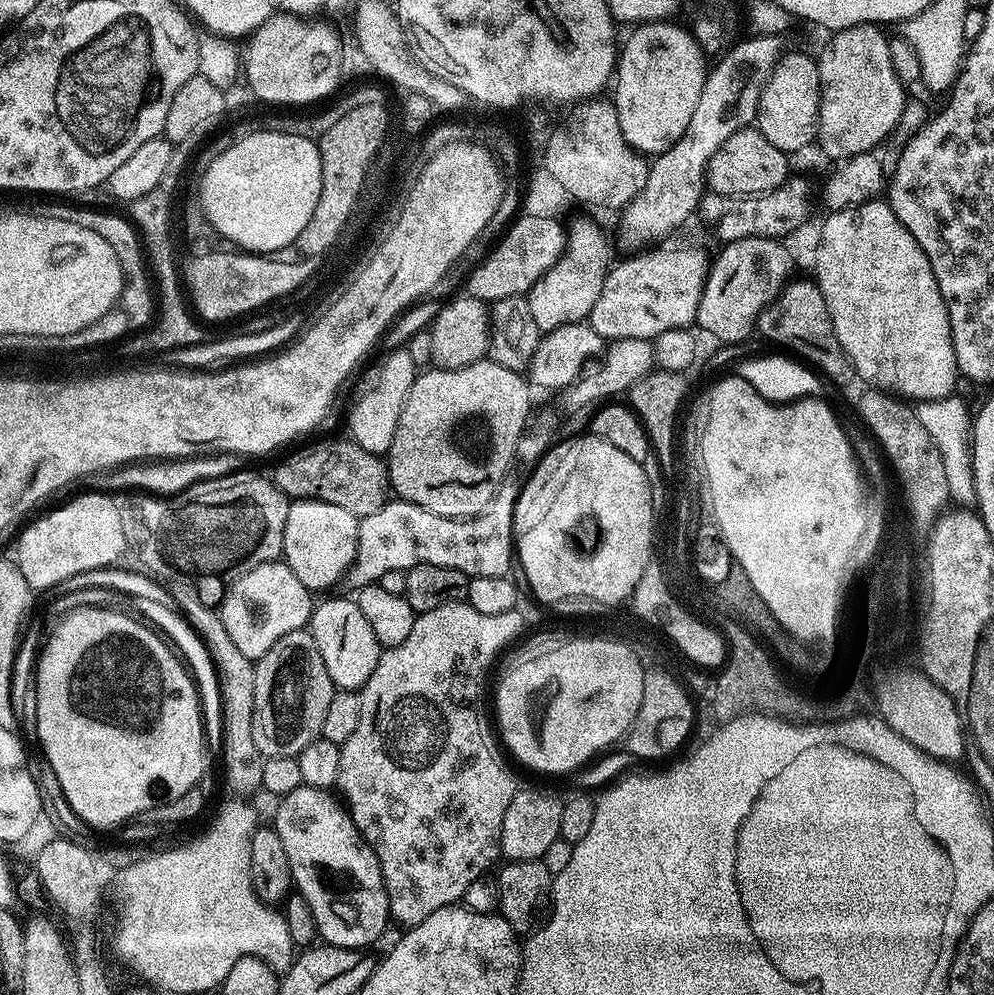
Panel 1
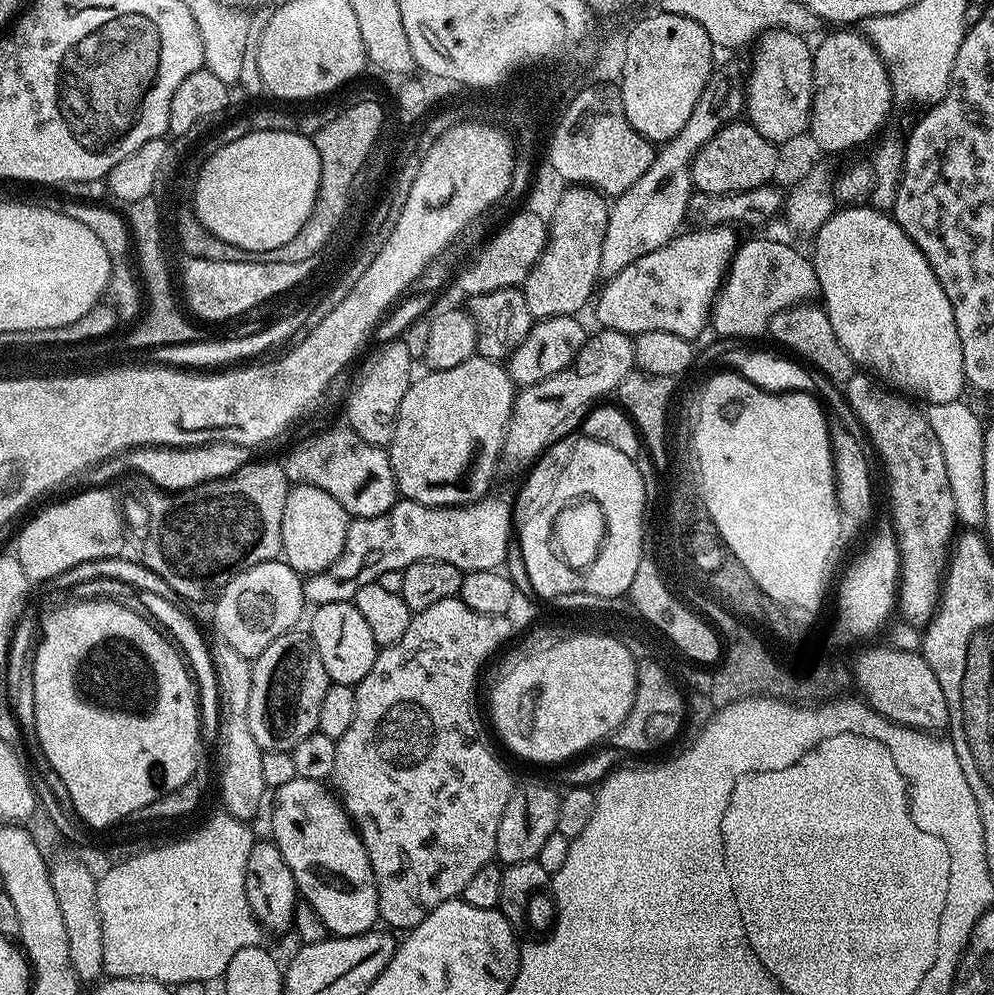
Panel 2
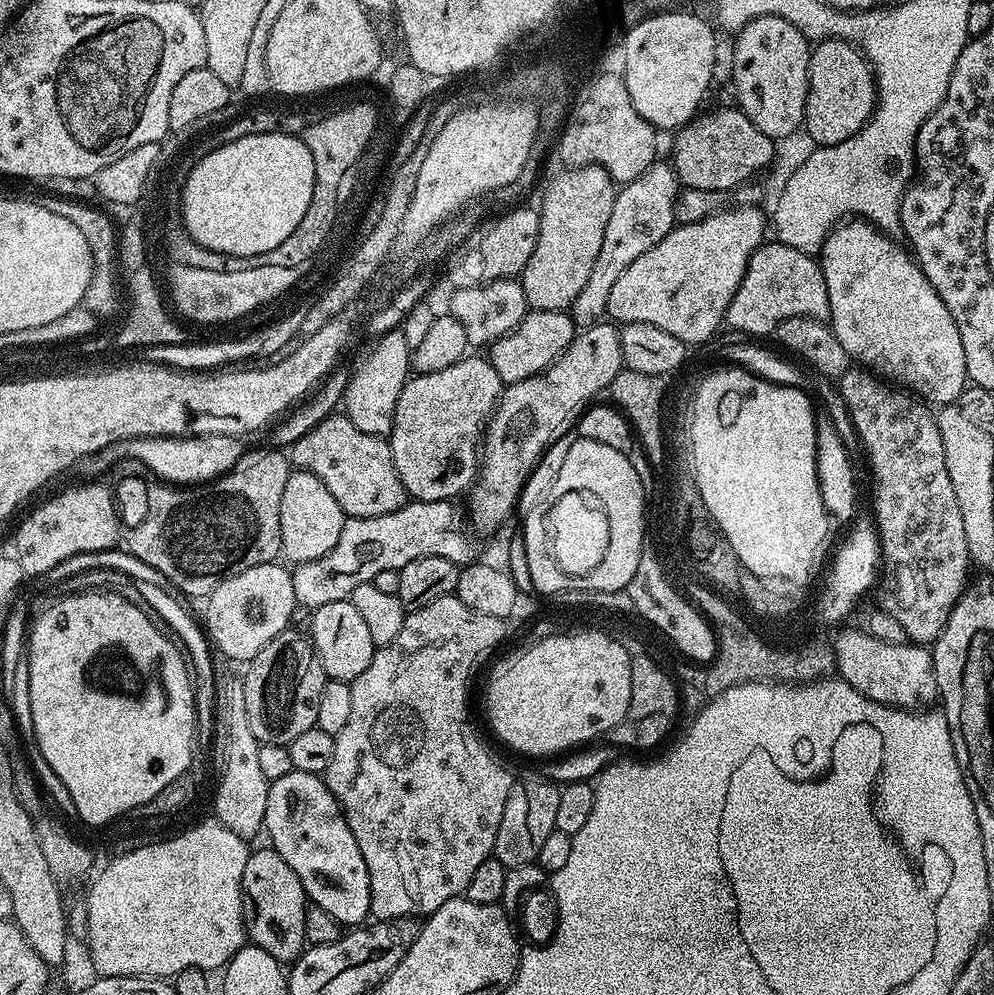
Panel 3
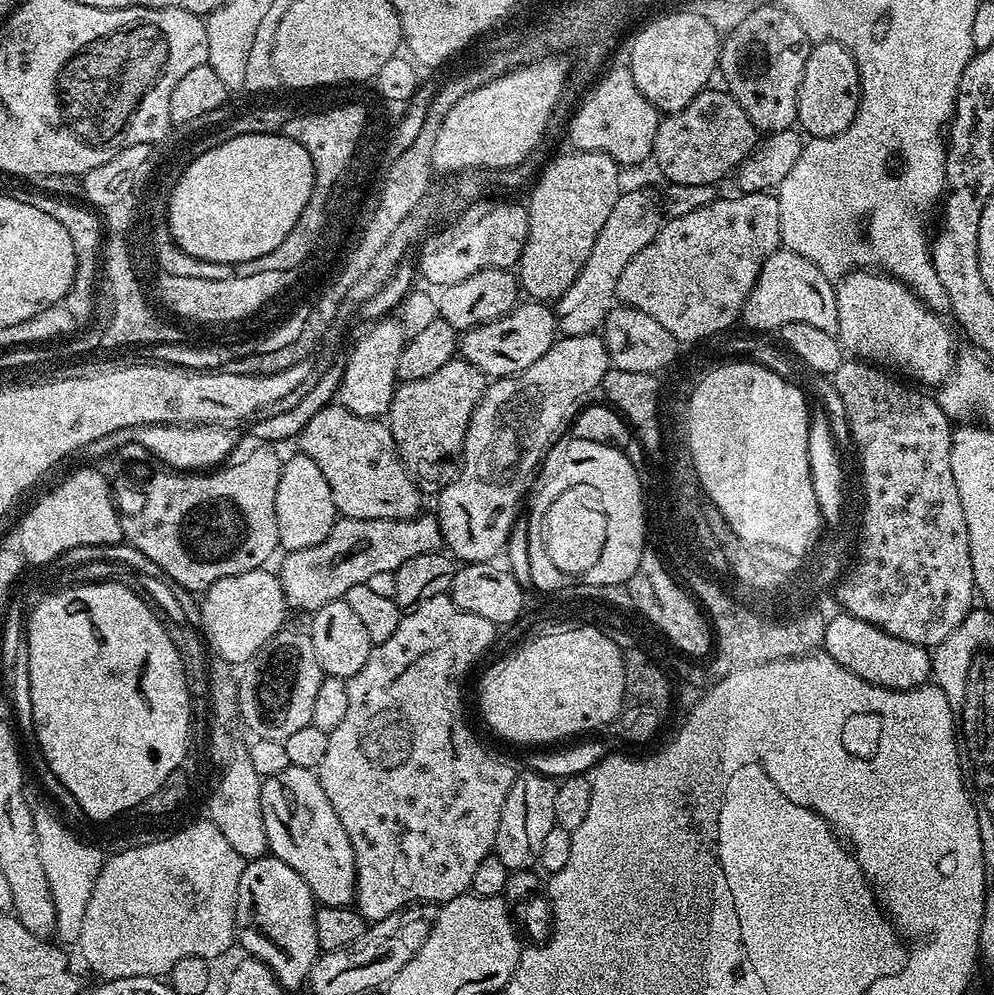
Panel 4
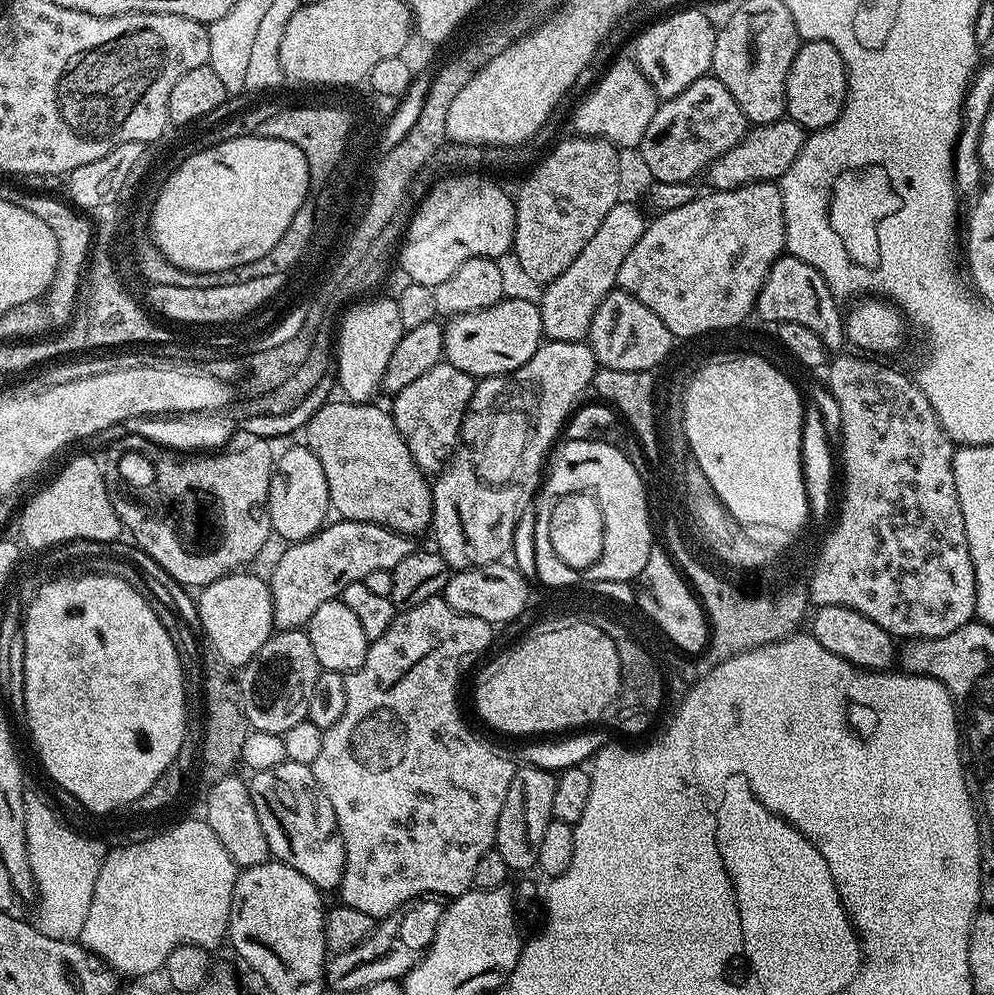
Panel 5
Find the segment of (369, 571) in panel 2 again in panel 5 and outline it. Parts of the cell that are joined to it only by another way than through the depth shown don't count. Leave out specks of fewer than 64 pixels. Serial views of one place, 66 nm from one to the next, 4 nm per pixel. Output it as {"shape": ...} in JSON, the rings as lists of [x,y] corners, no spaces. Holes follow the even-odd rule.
{"shape":[[[343,518],[335,522],[337,524],[329,523],[310,538],[289,543],[285,547],[288,549],[277,558],[272,576],[267,577],[274,606],[272,622],[277,629],[303,629],[325,602],[339,600],[346,586],[364,580],[373,570],[391,572],[406,554],[414,551],[413,537],[400,532],[370,522]]]}

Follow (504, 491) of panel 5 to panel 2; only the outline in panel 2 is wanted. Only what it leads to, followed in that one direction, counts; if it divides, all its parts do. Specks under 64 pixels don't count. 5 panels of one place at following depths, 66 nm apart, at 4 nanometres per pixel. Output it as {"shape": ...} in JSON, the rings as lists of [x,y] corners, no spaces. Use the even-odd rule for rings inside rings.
{"shape":[[[600,328],[584,341],[578,357],[578,366],[573,366],[546,378],[537,384],[521,387],[510,414],[508,433],[504,439],[502,460],[505,465],[520,468],[531,465],[541,455],[559,442],[563,436],[579,429],[584,423],[588,409],[597,402],[611,397],[626,377],[634,371],[634,340],[629,333]]]}

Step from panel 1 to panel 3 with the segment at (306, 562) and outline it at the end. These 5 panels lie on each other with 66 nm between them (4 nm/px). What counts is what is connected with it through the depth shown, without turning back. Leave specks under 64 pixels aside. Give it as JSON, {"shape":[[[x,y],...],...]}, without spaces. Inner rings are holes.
{"shape":[[[293,471],[286,482],[286,490],[282,490],[280,551],[283,559],[295,566],[330,554],[330,550],[334,550],[334,542],[338,542],[342,534],[345,519],[342,506],[334,502],[334,494],[322,486],[318,477],[312,472]]]}

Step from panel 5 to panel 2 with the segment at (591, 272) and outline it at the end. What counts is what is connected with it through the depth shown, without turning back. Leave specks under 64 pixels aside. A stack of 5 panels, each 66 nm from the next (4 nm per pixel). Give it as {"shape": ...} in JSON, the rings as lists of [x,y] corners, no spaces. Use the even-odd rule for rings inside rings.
{"shape":[[[724,64],[715,69],[712,77],[694,106],[694,114],[657,151],[650,170],[630,186],[621,196],[611,201],[608,209],[606,238],[602,242],[600,275],[604,278],[616,276],[630,262],[666,246],[685,227],[688,203],[693,194],[692,160],[727,124],[739,121],[746,108],[746,68],[740,64]]]}

